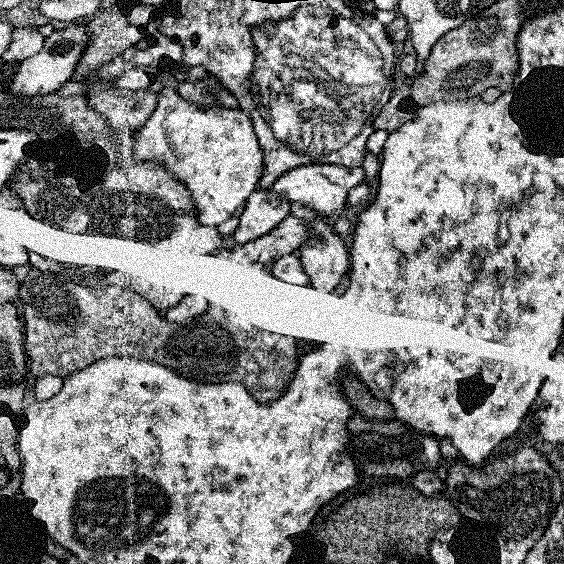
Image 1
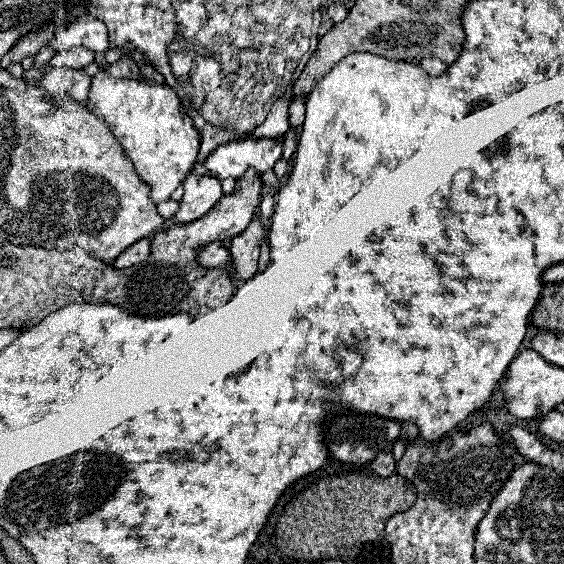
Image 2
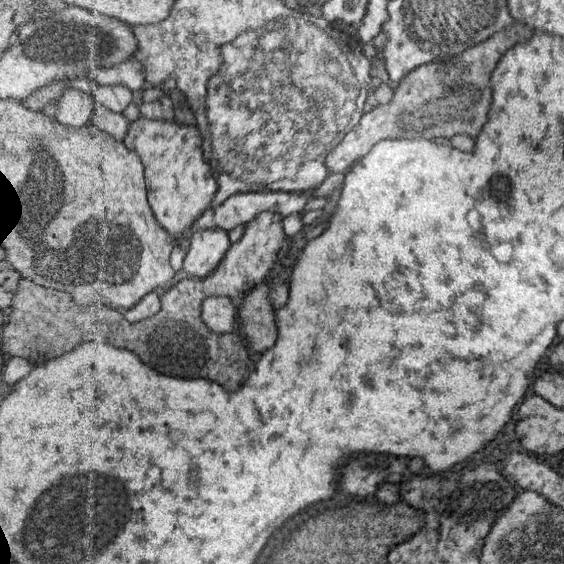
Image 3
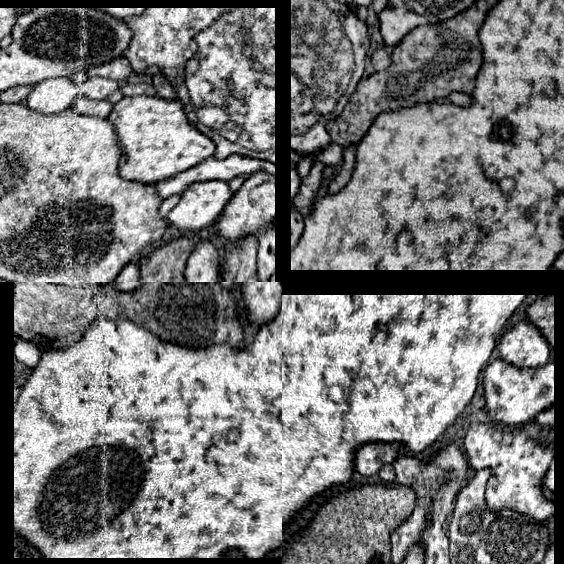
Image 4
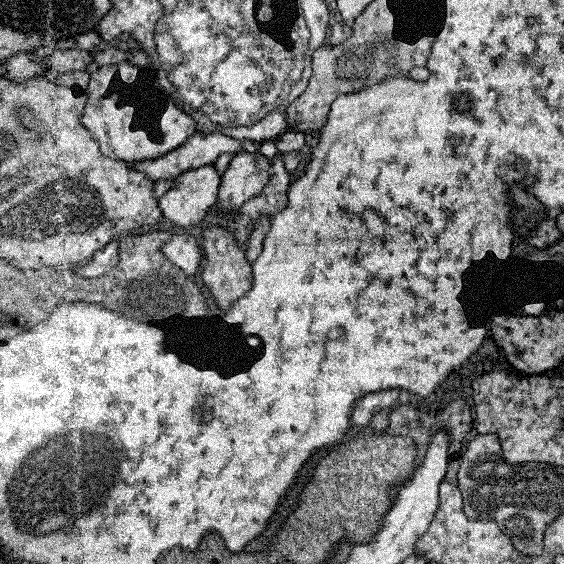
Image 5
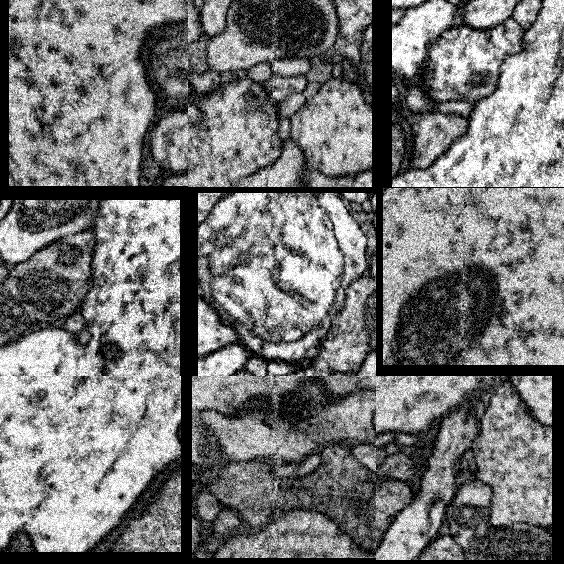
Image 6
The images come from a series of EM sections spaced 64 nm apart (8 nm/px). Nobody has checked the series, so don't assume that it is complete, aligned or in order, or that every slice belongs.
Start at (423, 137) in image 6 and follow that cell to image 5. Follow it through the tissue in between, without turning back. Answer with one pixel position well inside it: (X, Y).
(228, 276)

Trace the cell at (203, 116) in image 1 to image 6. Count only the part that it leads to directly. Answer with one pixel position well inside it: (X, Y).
(340, 133)

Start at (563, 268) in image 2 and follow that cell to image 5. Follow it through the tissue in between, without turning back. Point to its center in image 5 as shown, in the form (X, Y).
(548, 234)

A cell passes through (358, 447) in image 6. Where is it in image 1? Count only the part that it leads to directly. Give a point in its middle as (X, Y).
(288, 270)

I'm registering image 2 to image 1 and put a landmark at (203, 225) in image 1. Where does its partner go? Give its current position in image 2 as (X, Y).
(146, 206)

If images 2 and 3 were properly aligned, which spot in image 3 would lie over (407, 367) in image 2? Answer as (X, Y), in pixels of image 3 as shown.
(409, 406)

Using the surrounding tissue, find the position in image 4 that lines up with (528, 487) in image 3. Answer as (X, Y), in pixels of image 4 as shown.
(489, 463)

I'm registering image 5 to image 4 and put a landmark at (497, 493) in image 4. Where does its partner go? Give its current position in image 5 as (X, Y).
(519, 439)

